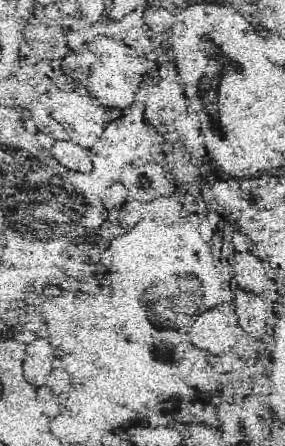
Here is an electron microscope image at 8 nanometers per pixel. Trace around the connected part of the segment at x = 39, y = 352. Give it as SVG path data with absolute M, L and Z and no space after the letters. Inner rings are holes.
M38 339L36 343L26 345L26 349L24 349L24 373L26 373L26 381L34 389L48 383L50 373L52 373L52 361L54 361L54 355L48 347L48 341Z

